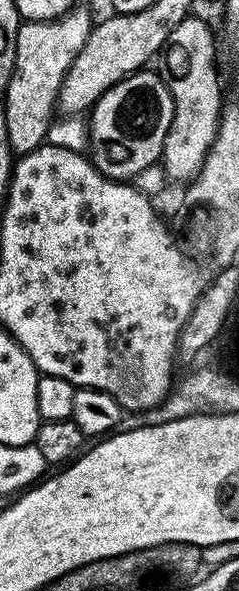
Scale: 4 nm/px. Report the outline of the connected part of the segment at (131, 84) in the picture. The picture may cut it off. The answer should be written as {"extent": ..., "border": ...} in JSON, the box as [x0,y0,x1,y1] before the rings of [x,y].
{"extent":[87,69,173,181],"border":[[[153,69],[136,71],[119,81],[91,108],[87,151],[93,166],[108,179],[133,181],[143,169],[162,158],[165,138],[171,129],[173,98],[164,78],[149,70]]]}

